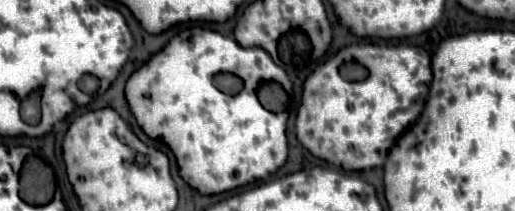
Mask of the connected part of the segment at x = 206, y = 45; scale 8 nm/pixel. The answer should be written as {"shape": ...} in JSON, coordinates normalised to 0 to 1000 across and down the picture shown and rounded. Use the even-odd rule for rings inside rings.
{"shape":[[[379,123],[379,133],[359,133],[359,142],[351,142],[344,171],[332,180],[332,199],[328,199],[313,246],[305,246],[282,313],[274,313],[274,322],[250,370],[247,417],[243,417],[243,455],[247,455],[247,483],[250,483],[250,512],[254,512],[258,550],[266,559],[270,597],[278,607],[278,626],[282,626],[289,654],[297,654],[297,664],[305,664],[305,654],[317,664],[317,673],[336,711],[336,730],[340,730],[340,749],[344,749],[348,825],[355,834],[355,853],[359,853],[371,891],[386,900],[390,919],[429,919],[429,910],[441,910],[441,900],[452,900],[452,891],[464,891],[476,882],[476,872],[495,867],[495,853],[518,848],[526,825],[538,815],[538,806],[553,777],[553,758],[557,758],[561,701],[557,701],[557,645],[553,645],[553,626],[557,626],[557,559],[561,559],[561,540],[530,540],[530,531],[522,531],[522,521],[515,521],[515,512],[507,502],[507,483],[499,474],[495,427],[499,427],[503,389],[515,389],[515,379],[534,379],[534,389],[542,389],[542,398],[565,398],[557,341],[553,341],[546,313],[538,313],[538,303],[522,275],[522,256],[515,256],[515,237],[507,237],[507,227],[472,227],[472,218],[464,218],[452,180],[441,180],[441,171],[429,171],[425,152],[414,152],[414,142],[398,142],[398,133]],[[421,341],[449,341],[449,351],[462,360],[470,374],[476,427],[468,427],[460,455],[441,455],[441,445],[421,436],[421,417],[414,417],[414,398],[410,398],[410,370],[414,370],[414,351],[421,351]]]}

